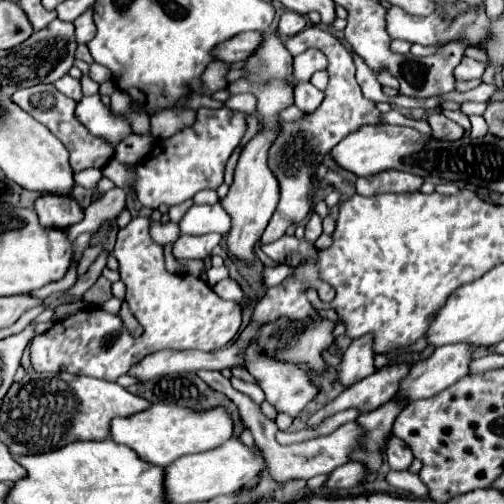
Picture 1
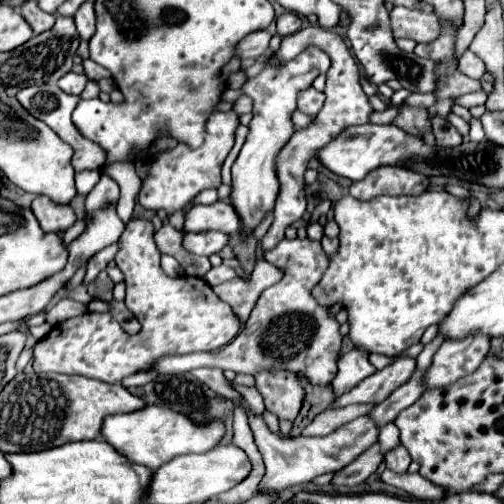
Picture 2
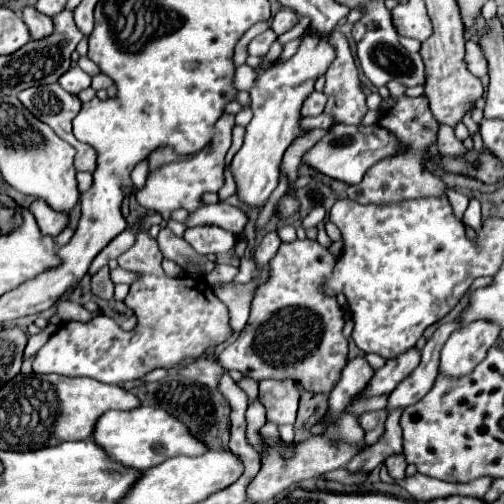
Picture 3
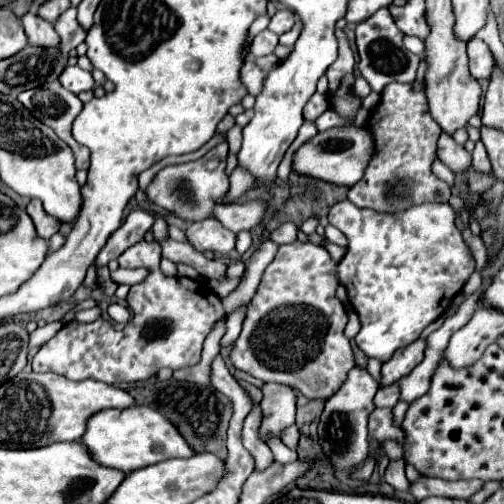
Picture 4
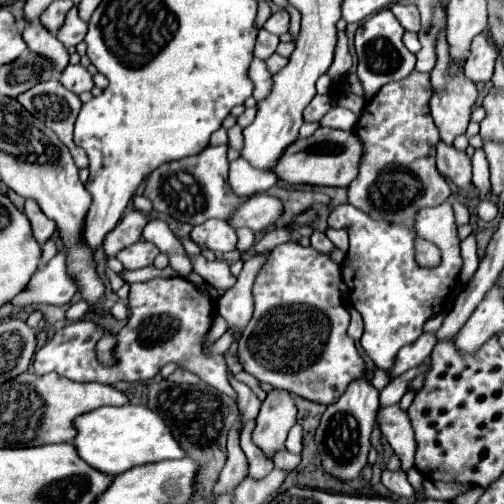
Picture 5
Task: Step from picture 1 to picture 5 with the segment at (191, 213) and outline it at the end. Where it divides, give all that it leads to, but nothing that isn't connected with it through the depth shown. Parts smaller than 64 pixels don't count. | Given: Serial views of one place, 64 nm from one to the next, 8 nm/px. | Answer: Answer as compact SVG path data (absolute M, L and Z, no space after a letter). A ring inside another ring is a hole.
M260 194L248 198L248 204L240 204L234 212L228 224L238 230L238 228L250 228L252 232L262 230L264 226L270 226L278 222L282 214L282 202L274 196Z

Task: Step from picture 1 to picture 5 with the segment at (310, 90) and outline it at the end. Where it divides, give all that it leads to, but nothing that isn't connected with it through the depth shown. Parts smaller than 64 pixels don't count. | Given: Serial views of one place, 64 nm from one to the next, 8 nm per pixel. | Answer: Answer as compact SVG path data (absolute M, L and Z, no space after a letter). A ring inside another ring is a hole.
M316 94L312 102L304 108L304 122L318 122L330 108L330 96Z

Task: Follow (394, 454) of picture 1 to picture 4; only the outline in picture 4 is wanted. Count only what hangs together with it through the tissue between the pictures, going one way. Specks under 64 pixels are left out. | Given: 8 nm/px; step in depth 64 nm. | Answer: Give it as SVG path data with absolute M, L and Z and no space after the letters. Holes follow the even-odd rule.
M400 458L400 460L390 460L388 468L386 468L386 474L384 474L384 480L394 486L396 490L408 490L410 482L406 480L406 474L404 474L404 466L406 462Z

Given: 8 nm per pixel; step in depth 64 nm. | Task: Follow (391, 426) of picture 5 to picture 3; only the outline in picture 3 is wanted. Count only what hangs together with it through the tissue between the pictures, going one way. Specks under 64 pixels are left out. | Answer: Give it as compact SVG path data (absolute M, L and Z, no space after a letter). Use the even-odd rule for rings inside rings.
M376 410L376 412L366 412L358 418L362 430L364 430L364 444L370 446L374 444L382 434L384 434L384 410Z

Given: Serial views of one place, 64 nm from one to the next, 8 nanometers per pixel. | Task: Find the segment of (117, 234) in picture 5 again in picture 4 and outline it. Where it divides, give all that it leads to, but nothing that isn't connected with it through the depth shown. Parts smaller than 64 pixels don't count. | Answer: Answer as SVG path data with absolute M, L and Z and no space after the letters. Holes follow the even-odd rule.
M146 210L130 212L126 222L108 238L106 246L100 250L100 254L96 258L96 268L106 266L110 260L118 258L124 250L128 250L130 246L140 242L144 238L144 234L152 228L154 220L156 220L156 216Z

